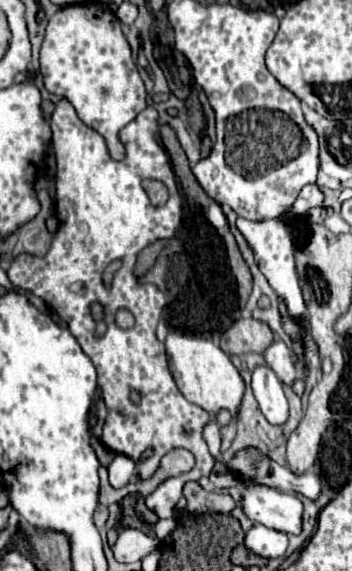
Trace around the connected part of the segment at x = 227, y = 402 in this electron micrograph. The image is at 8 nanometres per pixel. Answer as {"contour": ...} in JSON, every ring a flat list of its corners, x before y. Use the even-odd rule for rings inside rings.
{"contour":[[172,332,166,338,166,352,170,360,170,372,180,388,180,392,200,408,204,408,210,414,218,414,220,410,230,410,232,418,236,418,242,396,246,392,246,384,232,364,230,356,220,350,214,342,206,338,186,336,180,332]]}

